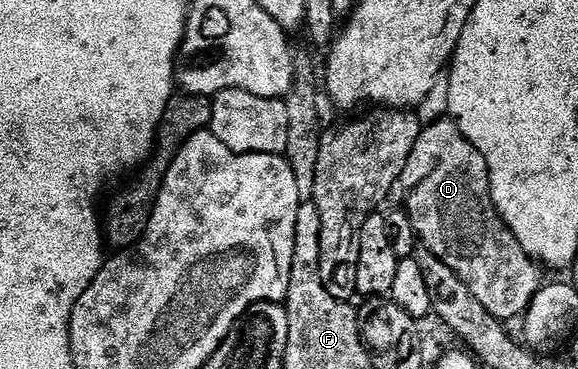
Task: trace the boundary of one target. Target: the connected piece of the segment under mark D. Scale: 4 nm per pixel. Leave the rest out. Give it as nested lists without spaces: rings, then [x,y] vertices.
[[[441,120],[431,125],[425,125],[420,132],[418,144],[414,144],[414,152],[404,169],[402,186],[408,189],[408,206],[406,213],[416,229],[417,239],[422,243],[427,253],[438,256],[446,268],[450,268],[474,292],[478,304],[490,312],[490,316],[501,320],[519,319],[528,309],[532,297],[540,291],[542,279],[541,267],[535,260],[529,258],[527,252],[518,244],[514,232],[502,220],[492,202],[492,189],[486,156],[462,136],[455,121]]]

